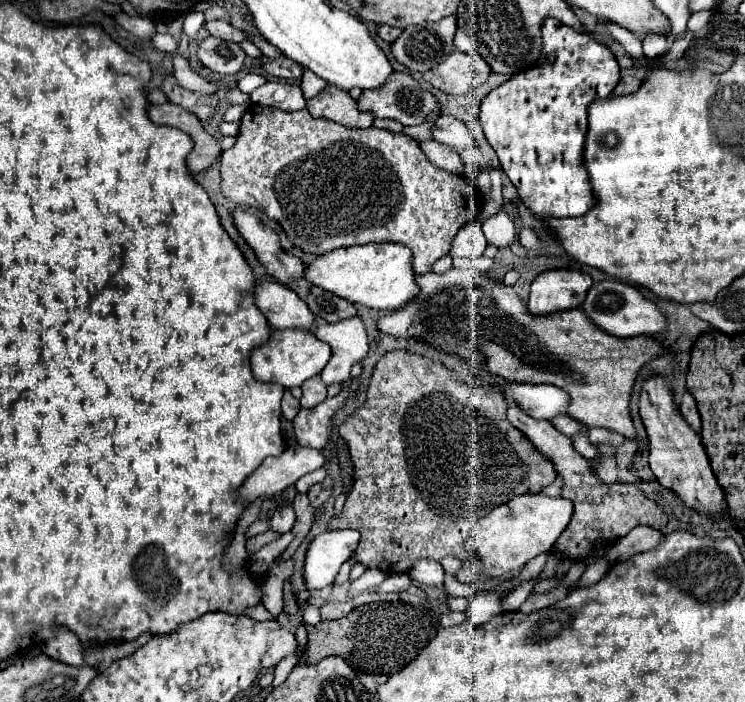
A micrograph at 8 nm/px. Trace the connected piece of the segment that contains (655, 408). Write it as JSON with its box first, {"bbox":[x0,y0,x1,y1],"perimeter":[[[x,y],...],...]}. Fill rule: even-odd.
{"bbox":[639,379,725,517],"perimeter":[[[663,379],[645,381],[641,399],[639,399],[639,413],[641,413],[643,425],[649,435],[649,447],[651,447],[649,465],[651,465],[651,471],[655,473],[657,481],[667,489],[673,489],[679,497],[683,497],[685,505],[689,505],[697,511],[705,511],[715,517],[725,513],[723,491],[719,491],[719,483],[711,471],[711,465],[709,465],[709,459],[701,445],[701,439],[683,421]]]}

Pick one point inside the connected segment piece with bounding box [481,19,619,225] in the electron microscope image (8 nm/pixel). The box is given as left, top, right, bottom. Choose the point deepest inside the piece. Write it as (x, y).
(537, 122)

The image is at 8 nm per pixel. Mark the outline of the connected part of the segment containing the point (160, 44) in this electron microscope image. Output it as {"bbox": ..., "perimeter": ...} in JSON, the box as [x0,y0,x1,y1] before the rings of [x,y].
{"bbox":[153,35,177,55],"perimeter":[[[155,35],[153,43],[155,43],[155,47],[157,47],[159,51],[163,51],[163,53],[167,53],[167,55],[177,53],[177,41],[175,41],[171,35]]]}

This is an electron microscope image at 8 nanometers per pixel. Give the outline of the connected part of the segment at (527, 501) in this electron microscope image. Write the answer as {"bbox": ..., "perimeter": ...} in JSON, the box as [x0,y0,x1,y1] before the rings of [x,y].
{"bbox":[465,493,573,577],"perimeter":[[[527,493],[511,499],[505,505],[495,507],[487,517],[479,519],[467,539],[465,549],[475,555],[483,571],[491,577],[505,577],[517,573],[527,561],[541,553],[547,553],[573,515],[573,503],[563,497],[547,497],[543,493]]]}

